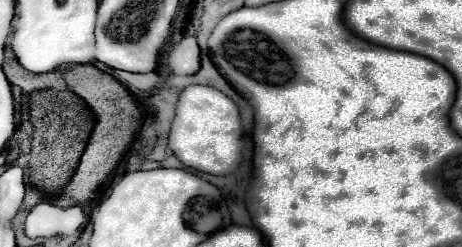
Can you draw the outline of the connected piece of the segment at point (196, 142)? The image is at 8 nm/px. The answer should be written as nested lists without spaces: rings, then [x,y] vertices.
[[[187,86],[179,94],[177,114],[169,132],[169,148],[189,168],[215,176],[233,174],[241,166],[245,150],[237,104],[217,88]]]

